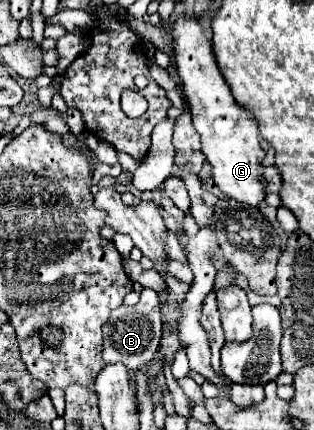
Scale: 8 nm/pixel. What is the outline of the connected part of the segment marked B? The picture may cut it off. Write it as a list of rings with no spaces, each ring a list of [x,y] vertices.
[[[144,287],[140,293],[140,301],[134,307],[124,307],[122,311],[114,311],[114,325],[112,319],[108,319],[102,331],[104,331],[104,351],[102,351],[104,363],[122,363],[130,371],[136,371],[142,365],[150,363],[156,355],[162,337],[158,293],[154,289]]]

